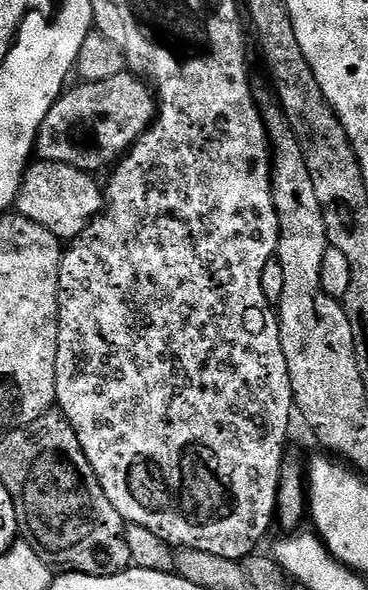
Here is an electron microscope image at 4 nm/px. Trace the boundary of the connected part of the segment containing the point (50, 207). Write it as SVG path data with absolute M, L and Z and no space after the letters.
M38 159L30 163L21 177L16 211L31 222L39 222L43 230L51 230L57 240L72 242L91 223L93 217L101 215L106 205L102 185L97 185L93 180L96 179L90 173L75 166Z

